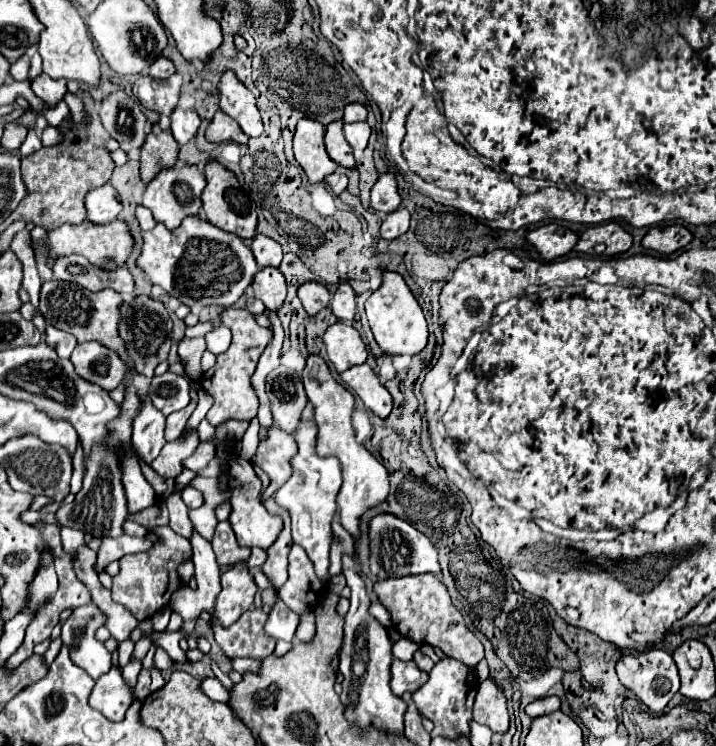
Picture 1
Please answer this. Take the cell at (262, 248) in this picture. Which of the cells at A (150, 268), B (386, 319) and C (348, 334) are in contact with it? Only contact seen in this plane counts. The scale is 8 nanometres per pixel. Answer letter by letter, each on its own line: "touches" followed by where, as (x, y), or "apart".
A: touches (253, 256)
B: apart
C: apart

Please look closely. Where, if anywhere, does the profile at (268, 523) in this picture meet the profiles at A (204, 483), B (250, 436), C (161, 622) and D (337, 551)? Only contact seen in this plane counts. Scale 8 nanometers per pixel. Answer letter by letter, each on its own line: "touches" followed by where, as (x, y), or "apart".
A: touches (230, 491)
B: touches (243, 458)
C: apart
D: apart

